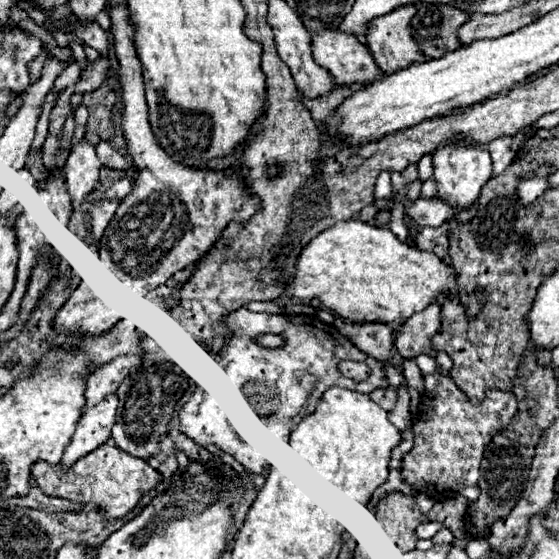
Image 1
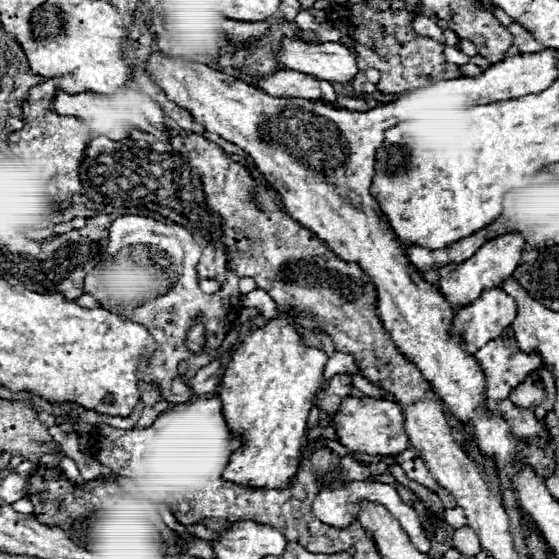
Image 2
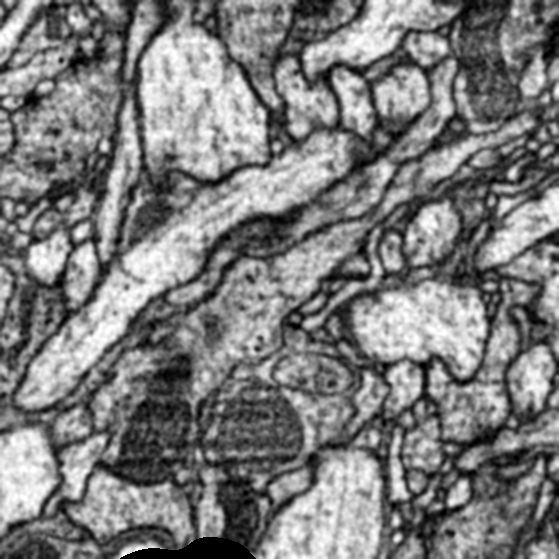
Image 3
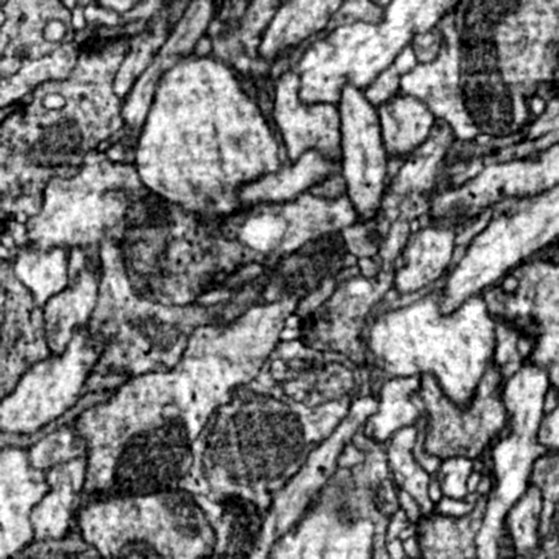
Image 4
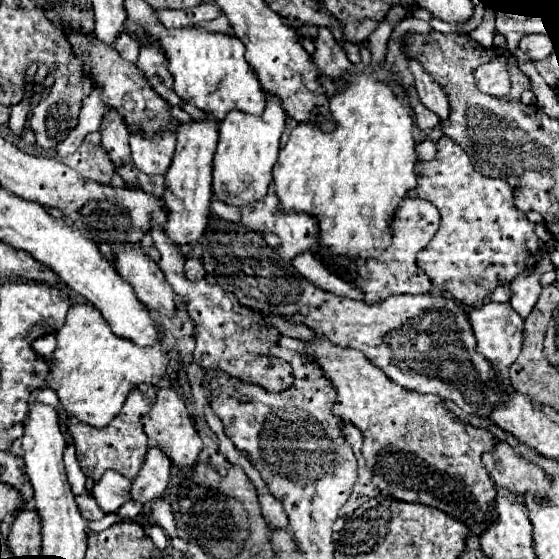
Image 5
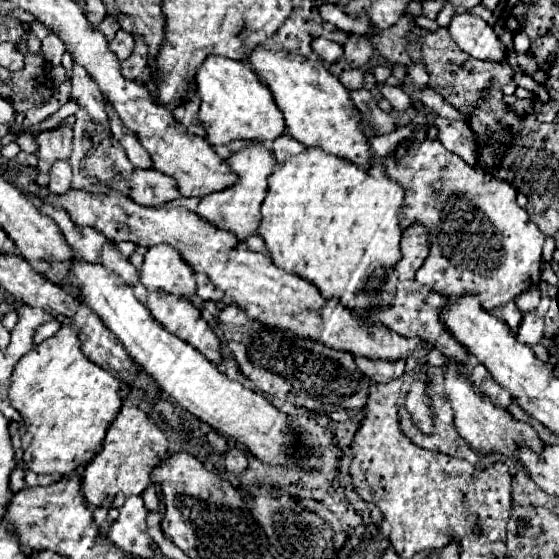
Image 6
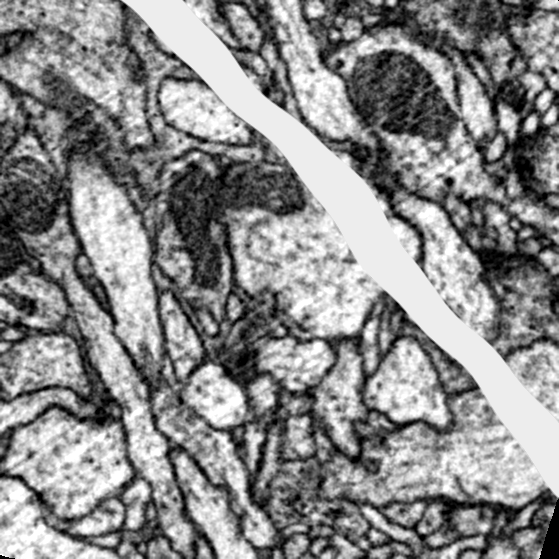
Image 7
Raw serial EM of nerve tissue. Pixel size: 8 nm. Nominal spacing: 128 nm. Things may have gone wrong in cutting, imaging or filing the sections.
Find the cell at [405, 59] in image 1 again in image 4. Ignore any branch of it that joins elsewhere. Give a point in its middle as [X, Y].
[406, 123]

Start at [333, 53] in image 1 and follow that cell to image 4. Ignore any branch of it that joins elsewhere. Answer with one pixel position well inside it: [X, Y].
[364, 157]

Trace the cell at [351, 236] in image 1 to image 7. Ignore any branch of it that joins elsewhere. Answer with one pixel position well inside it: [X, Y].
[73, 466]

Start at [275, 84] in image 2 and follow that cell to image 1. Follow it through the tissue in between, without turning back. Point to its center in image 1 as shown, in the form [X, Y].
[101, 212]

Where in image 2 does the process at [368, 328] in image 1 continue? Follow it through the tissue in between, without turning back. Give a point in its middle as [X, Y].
[206, 382]

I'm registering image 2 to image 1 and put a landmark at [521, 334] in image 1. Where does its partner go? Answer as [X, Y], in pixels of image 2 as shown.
[252, 522]

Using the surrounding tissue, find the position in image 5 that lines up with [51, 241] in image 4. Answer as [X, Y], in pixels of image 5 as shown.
[507, 241]

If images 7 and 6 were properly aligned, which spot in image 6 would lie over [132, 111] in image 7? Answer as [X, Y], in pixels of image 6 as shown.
[408, 465]

